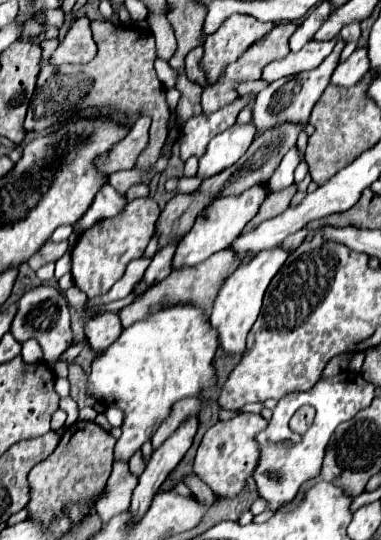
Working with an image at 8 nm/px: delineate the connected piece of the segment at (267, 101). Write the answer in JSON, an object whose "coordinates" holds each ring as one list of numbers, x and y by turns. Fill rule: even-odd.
{"coordinates":[[338,39,336,47,332,49,332,53,320,63,320,67,312,69,312,71,304,71,304,73,298,73,298,75,292,75,292,77,284,77,284,79,278,79,274,83,270,83,264,91,258,93,256,97,256,103,254,103,254,119,252,123,258,127,258,133,260,131,266,131,278,123,284,123,284,121,294,121,294,123,306,123,308,117,310,117,310,111,312,107,316,105,316,101,320,99,320,95,324,93,326,85,330,83,330,77,340,61,340,53,344,49,344,41]]}

